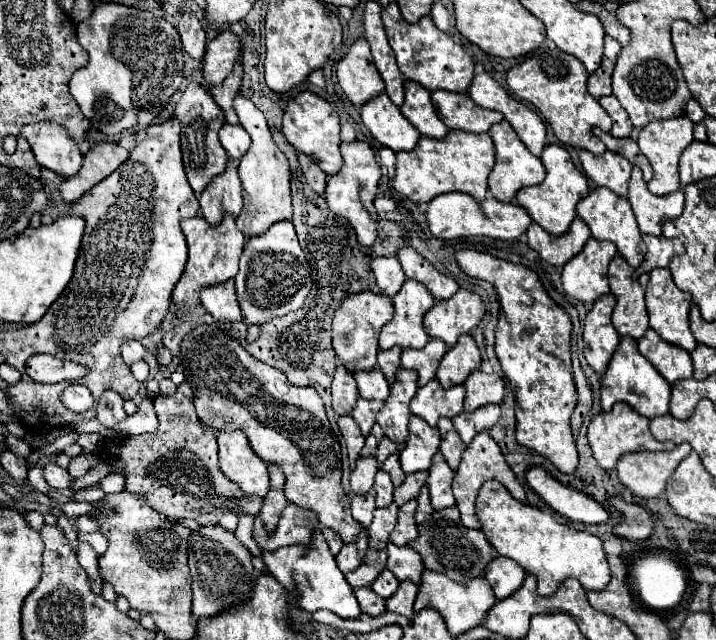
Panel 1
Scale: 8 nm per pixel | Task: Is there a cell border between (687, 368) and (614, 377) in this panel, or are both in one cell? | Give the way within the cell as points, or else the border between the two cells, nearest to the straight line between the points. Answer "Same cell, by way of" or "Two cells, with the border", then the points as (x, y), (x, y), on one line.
Two cells, with the border (638, 341), (639, 352), (655, 366), (657, 372), (671, 385)

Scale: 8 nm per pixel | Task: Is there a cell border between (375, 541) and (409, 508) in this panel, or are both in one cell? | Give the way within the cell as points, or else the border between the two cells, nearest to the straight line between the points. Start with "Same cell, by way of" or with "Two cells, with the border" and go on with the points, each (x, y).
Two cells, with the border (390, 541), (391, 532), (395, 529), (395, 526), (398, 522), (398, 511), (400, 507)

